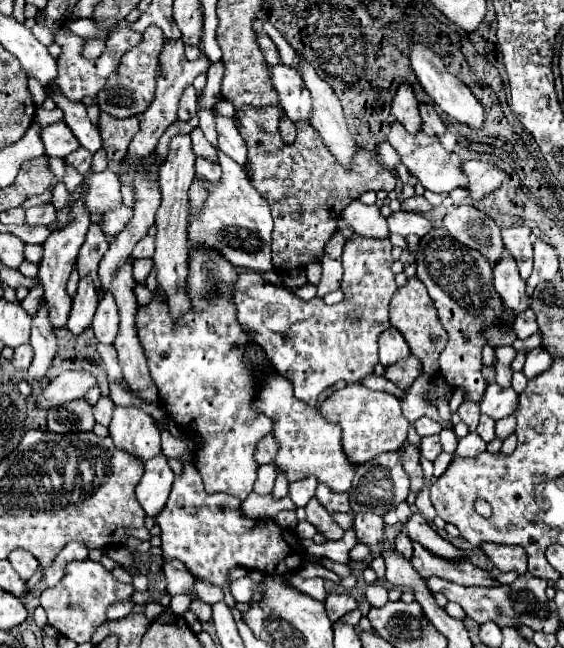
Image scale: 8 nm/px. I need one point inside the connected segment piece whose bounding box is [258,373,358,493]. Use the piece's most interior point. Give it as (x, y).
(309, 445)

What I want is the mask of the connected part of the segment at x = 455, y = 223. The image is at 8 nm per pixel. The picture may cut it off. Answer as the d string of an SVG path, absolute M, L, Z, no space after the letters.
M458 205L450 209L444 215L442 225L454 239L466 247L482 251L492 263L506 251L500 237L500 227L494 223L494 219L472 205Z

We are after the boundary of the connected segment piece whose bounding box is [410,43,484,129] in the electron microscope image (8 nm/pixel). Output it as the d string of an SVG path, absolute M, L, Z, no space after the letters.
M414 43L410 45L410 67L416 73L416 79L420 81L420 85L424 87L424 91L434 99L434 103L452 119L470 125L472 129L482 129L482 121L484 121L484 109L478 103L478 99L472 95L472 91L452 73L448 73L444 61L440 55L436 55L428 45L424 43Z

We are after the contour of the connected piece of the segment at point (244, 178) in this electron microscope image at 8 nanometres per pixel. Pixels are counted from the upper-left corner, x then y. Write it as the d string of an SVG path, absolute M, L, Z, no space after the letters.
M218 151L220 167L222 167L222 181L218 185L206 181L208 199L202 211L192 215L190 223L190 245L204 245L218 249L228 261L236 267L252 269L252 271L272 271L272 255L270 255L270 243L272 243L272 215L270 205L266 199L252 187L248 173L230 157Z

